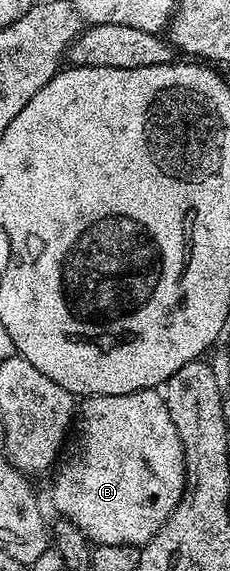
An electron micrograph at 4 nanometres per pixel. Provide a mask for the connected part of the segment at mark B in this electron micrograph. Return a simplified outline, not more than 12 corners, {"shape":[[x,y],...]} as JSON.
{"shape":[[163,395],[81,399],[53,506],[143,546],[184,497]]}

